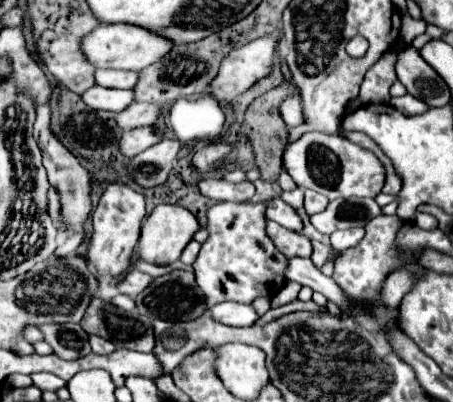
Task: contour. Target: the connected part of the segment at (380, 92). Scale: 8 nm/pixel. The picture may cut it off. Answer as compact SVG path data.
M388 50L368 72L360 86L360 98L364 104L384 104L390 102L390 86L396 82L394 72L396 50Z

